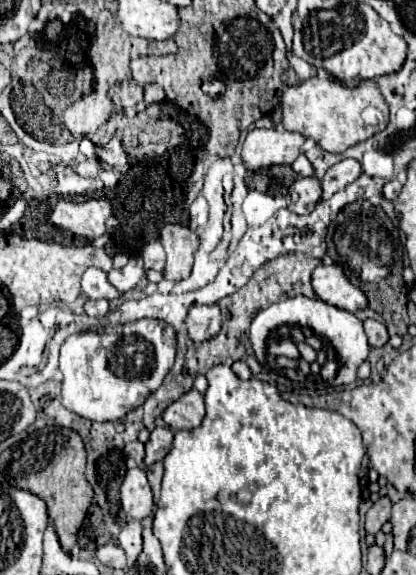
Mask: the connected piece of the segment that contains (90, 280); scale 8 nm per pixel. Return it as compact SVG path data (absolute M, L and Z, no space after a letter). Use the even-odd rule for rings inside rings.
M88 268L82 276L82 294L88 300L98 300L98 298L106 298L106 300L114 300L120 296L120 292L116 292L116 288L112 288L112 284L108 284L106 274L100 268Z

